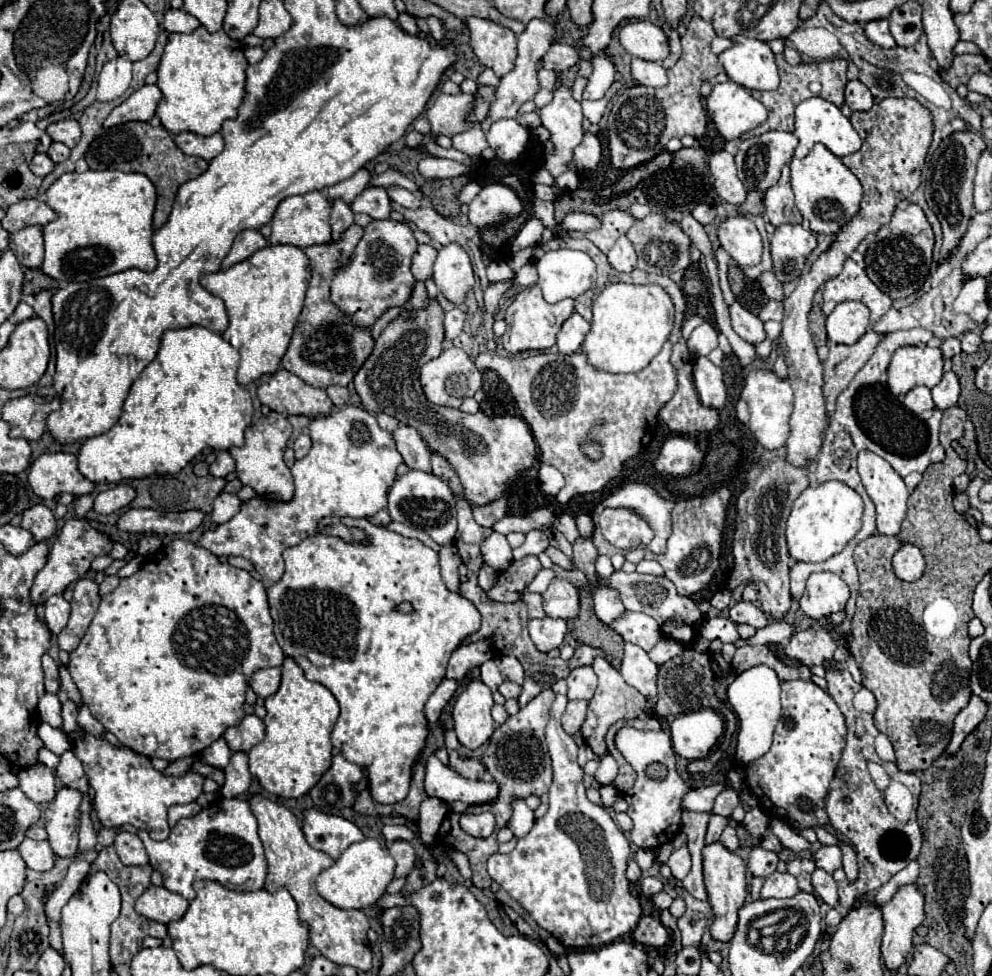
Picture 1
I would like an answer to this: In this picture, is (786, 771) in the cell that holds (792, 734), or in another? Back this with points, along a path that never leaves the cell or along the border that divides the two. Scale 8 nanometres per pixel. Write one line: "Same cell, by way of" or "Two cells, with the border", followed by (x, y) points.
Same cell, by way of (789, 753)

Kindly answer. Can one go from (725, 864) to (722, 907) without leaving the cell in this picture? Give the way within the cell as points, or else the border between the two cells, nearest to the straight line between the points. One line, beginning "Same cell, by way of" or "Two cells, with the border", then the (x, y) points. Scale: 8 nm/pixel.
Same cell, by way of (723, 885)

